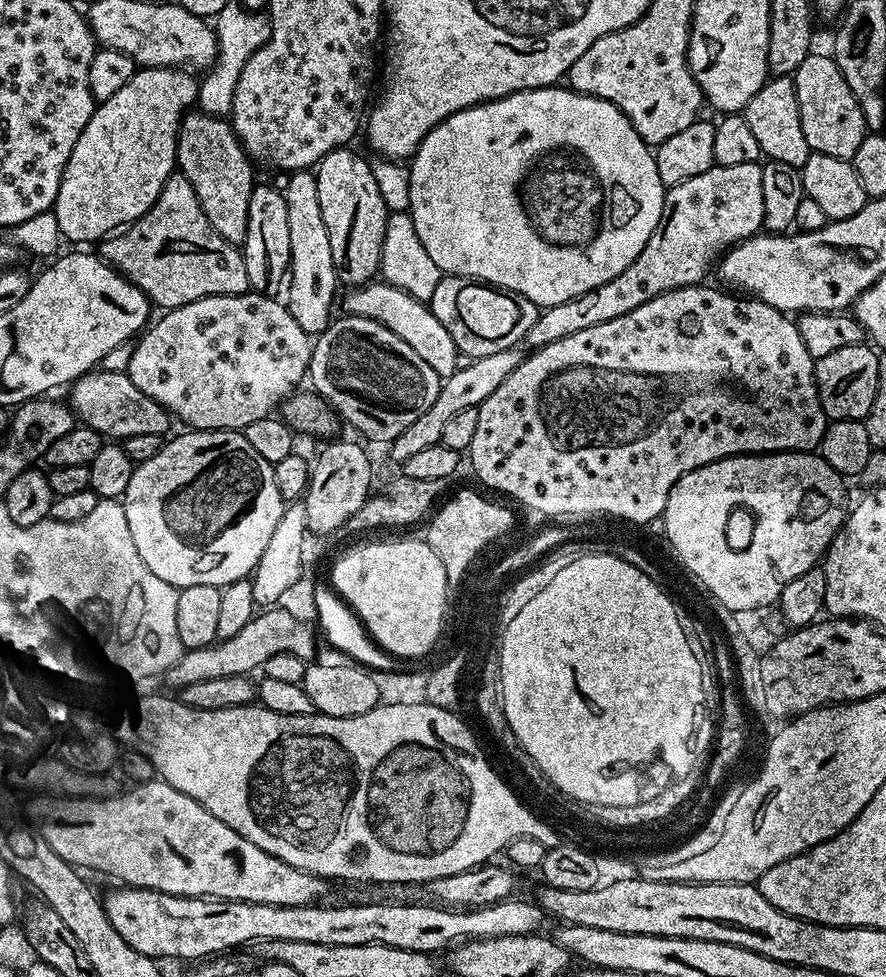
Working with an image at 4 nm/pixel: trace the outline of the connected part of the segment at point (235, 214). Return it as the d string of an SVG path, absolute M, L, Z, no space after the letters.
M192 110L180 123L176 139L176 168L194 186L198 202L214 230L222 234L226 242L240 246L246 238L246 222L250 210L250 194L254 187L254 165L240 145L231 123L223 116L207 116L205 112Z

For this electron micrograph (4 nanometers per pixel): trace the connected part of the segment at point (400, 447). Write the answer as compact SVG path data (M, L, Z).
M519 347L498 350L498 354L475 357L469 367L455 369L454 374L443 377L438 398L434 398L434 406L430 406L430 410L426 410L422 418L406 426L406 430L402 430L402 434L398 434L398 438L391 441L393 458L397 462L403 462L426 450L426 446L439 444L447 420L455 418L462 410L479 408L482 402L486 402L486 398L490 398L490 394L494 394L494 390L498 390L498 386L502 386L502 382L506 382L506 378L510 378L510 374L514 374L514 370L524 361L524 357L525 353Z

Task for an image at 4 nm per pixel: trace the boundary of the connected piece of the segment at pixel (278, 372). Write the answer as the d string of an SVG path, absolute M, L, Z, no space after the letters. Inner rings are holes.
M251 290L237 296L207 296L177 308L169 308L161 316L164 317L156 325L153 323L135 341L127 374L134 382L134 386L138 386L138 390L142 390L142 394L154 398L154 402L158 402L161 406L168 409L169 413L179 423L181 420L184 426L187 426L189 429L243 430L246 426L250 426L250 422L258 422L258 418L266 418L273 415L277 405L301 387L300 379L305 379L308 376L308 363L312 357L313 346L310 333L302 330L302 326L298 326L298 322L294 322L294 314L290 314L287 303L281 302L275 296L264 296L260 292L253 292Z

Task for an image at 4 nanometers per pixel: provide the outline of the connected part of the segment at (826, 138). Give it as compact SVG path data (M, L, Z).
M809 54L794 73L802 134L806 134L811 151L830 154L830 158L851 160L866 135L862 106L858 106L858 98L854 98L850 86L846 86L846 78L842 78L842 70L838 70L831 55L816 55Z

